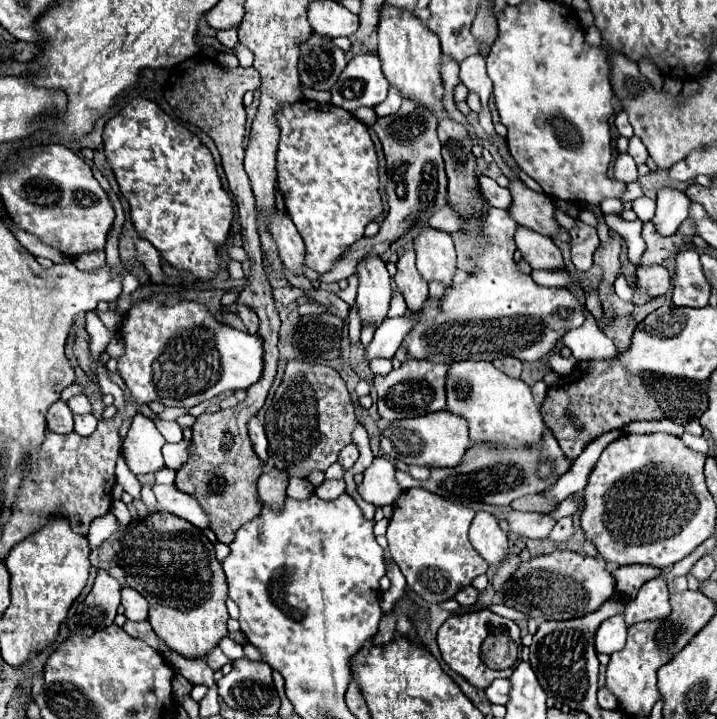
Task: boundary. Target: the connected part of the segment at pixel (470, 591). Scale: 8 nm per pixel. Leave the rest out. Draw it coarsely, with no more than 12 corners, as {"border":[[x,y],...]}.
{"border":[[473,586],[455,596],[461,606],[477,602],[479,592]]}

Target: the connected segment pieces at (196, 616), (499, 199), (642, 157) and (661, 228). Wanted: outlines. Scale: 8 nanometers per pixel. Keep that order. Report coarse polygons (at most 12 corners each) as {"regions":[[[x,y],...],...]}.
{"regions":[[[169,512],[127,528],[119,566],[185,658],[227,636],[205,534]],[[479,176],[483,196],[491,206],[511,206],[509,188],[497,186],[493,178]],[[637,136],[629,140],[627,152],[637,164],[649,158],[645,144]],[[677,188],[657,190],[653,224],[663,236],[677,232],[691,200]]]}

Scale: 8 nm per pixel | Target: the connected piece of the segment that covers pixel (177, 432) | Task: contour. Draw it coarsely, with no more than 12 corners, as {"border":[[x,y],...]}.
{"border":[[155,420],[167,442],[181,442],[183,432],[177,422]]}

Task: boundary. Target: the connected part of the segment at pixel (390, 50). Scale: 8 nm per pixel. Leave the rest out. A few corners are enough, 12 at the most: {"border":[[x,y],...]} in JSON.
{"border":[[381,8],[389,86],[443,112],[437,36],[409,12]]}

